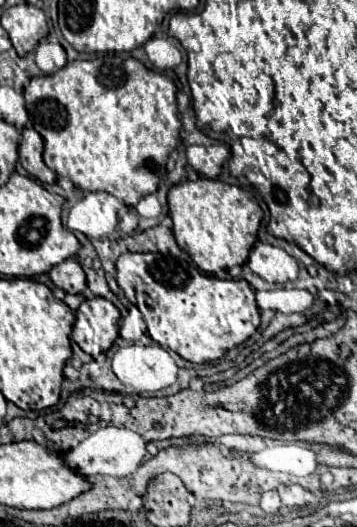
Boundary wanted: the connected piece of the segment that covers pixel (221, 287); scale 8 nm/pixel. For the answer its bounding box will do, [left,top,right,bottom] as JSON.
[116,253,260,363]

